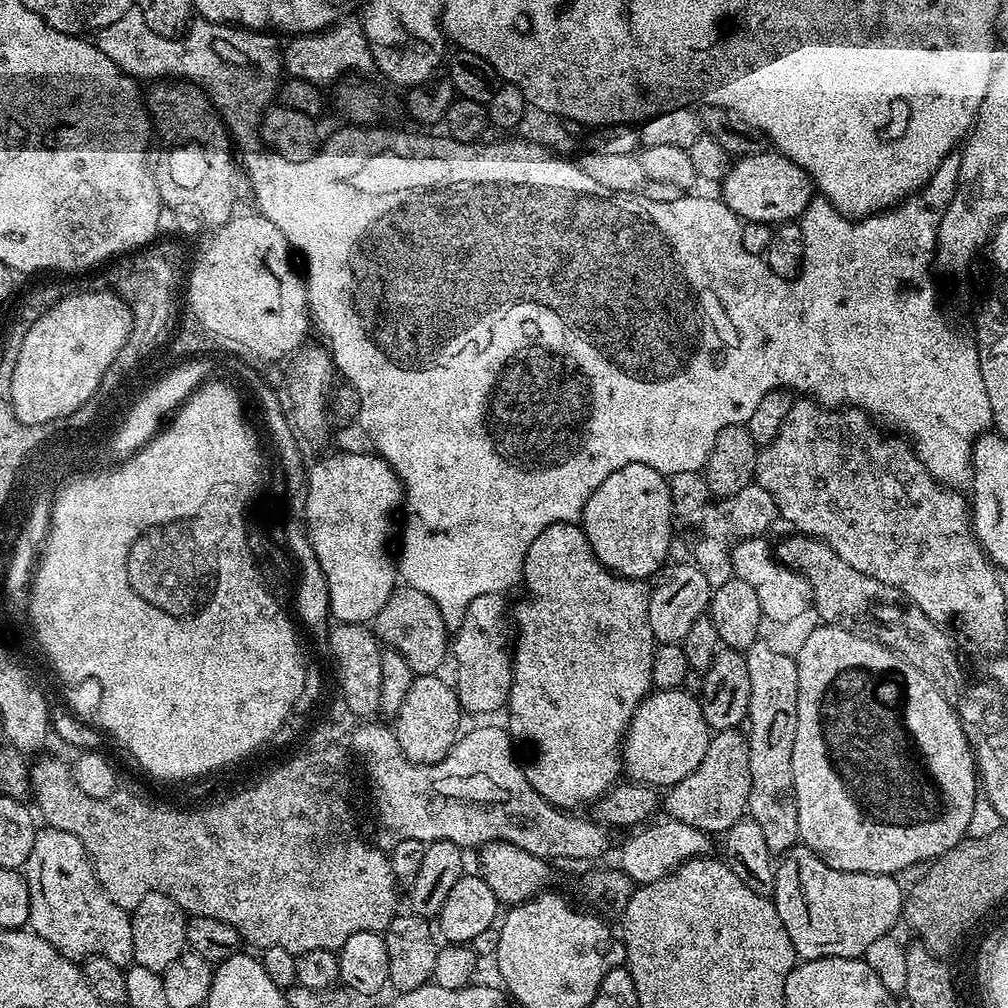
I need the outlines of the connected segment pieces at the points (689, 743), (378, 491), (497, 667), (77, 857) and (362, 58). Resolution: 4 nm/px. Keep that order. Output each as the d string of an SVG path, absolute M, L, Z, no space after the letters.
M683 689L653 691L636 708L625 732L621 751L625 775L635 783L672 787L698 768L711 737L711 728L705 722L697 697L686 694Z
M368 452L321 455L321 460L306 472L304 523L330 590L331 619L342 624L367 625L375 621L378 610L386 606L390 594L398 587L398 564L393 549L388 549L388 535L392 532L392 515L397 515L402 504L404 486L379 454Z
M482 594L482 598L474 598L470 606L466 606L466 618L462 618L462 626L454 629L454 639L450 644L450 656L456 659L456 680L454 687L461 709L465 713L473 712L476 716L488 716L505 707L508 703L510 686L512 685L512 654L510 647L510 624L504 621L504 608L499 604L497 594Z
M41 827L22 871L30 890L28 924L31 931L50 942L50 946L57 948L73 962L101 956L121 966L133 963L131 915L113 902L106 890L102 890L86 850L74 834L57 828Z
M345 18L322 32L296 34L282 48L282 61L287 75L293 80L305 80L311 84L328 86L331 80L344 76L347 72L372 72L374 65L370 46L359 19Z

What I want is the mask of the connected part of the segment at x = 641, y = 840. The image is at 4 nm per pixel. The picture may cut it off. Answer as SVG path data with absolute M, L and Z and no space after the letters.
M675 818L667 819L661 824L652 822L633 831L629 835L633 836L621 846L618 868L630 877L633 885L658 882L658 878L670 875L680 864L688 860L696 860L700 856L708 856L711 853L713 837L709 833Z

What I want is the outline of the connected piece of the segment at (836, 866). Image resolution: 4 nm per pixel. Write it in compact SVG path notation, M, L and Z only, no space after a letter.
M827 622L817 623L817 628L805 638L800 644L800 649L794 652L794 659L798 666L798 722L796 723L796 733L794 734L794 754L792 755L792 769L794 770L794 794L796 795L796 805L798 806L798 830L800 831L800 840L803 847L826 861L834 870L843 872L865 872L866 874L882 874L890 876L900 874L903 868L912 868L915 864L923 865L925 862L931 862L936 857L946 854L962 839L968 836L968 826L970 824L970 814L974 814L974 806L978 799L978 769L976 766L976 757L972 751L972 745L968 743L968 733L964 724L960 720L960 715L950 706L950 702L938 690L938 686L926 674L922 674L910 662L903 660L897 652L891 652L885 644L878 643L877 640L871 640L868 636L862 636L859 632L851 632L849 628L839 628L836 624Z

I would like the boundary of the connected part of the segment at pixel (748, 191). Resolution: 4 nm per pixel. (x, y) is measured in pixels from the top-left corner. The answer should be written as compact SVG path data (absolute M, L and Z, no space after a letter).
M761 150L753 156L739 157L722 181L722 188L724 204L730 206L741 221L753 220L773 226L799 221L814 195L814 185L806 170L775 150Z

